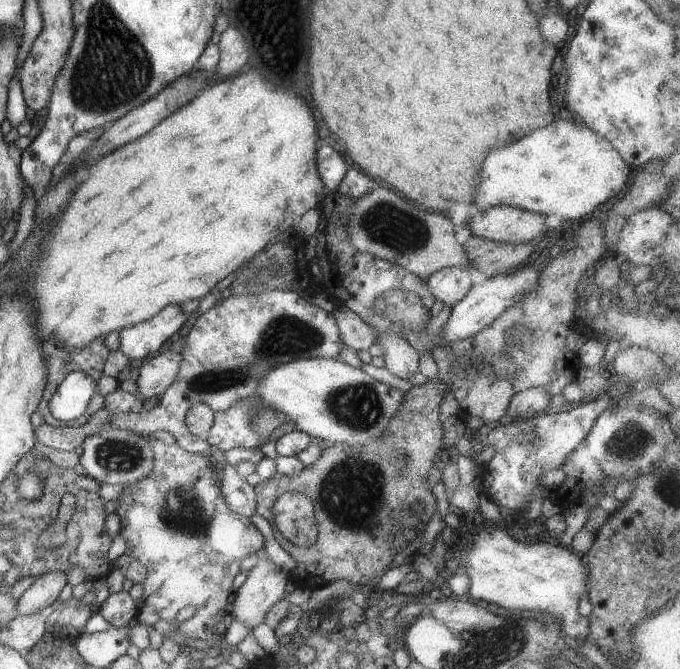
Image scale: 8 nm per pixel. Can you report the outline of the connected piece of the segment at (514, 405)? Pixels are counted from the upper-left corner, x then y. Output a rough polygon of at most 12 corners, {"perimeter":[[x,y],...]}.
{"perimeter":[[544,388],[516,394],[505,420],[547,412],[551,397]]}

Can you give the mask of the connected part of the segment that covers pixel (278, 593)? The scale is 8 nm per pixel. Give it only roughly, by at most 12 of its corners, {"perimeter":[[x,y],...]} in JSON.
{"perimeter":[[259,559],[232,616],[255,632],[285,598],[285,570]]}

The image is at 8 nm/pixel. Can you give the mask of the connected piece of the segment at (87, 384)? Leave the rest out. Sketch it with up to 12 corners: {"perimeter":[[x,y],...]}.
{"perimeter":[[73,371],[48,409],[60,423],[81,420],[96,394],[119,389],[117,379],[98,382]]}

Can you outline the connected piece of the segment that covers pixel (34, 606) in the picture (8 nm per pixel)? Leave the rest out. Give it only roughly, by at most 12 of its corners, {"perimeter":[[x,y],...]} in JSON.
{"perimeter":[[63,571],[42,574],[17,600],[17,614],[55,604],[68,580]]}

